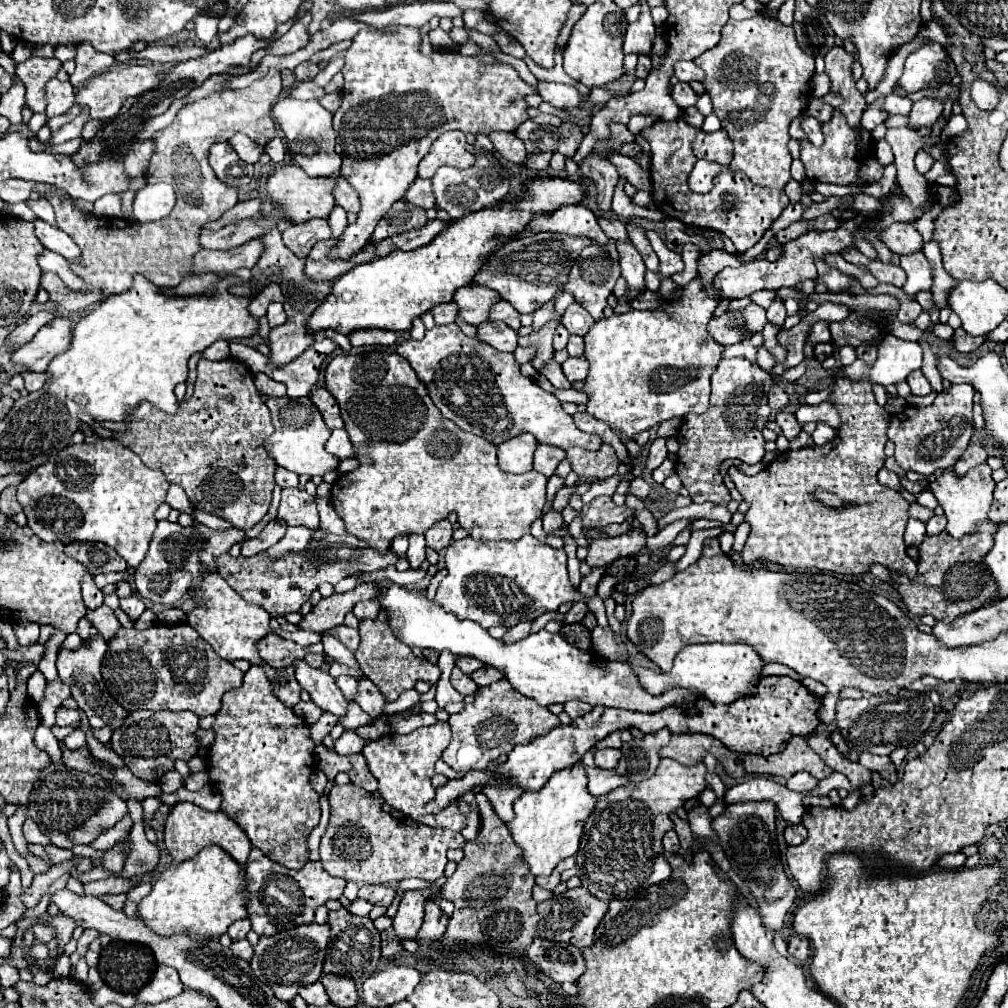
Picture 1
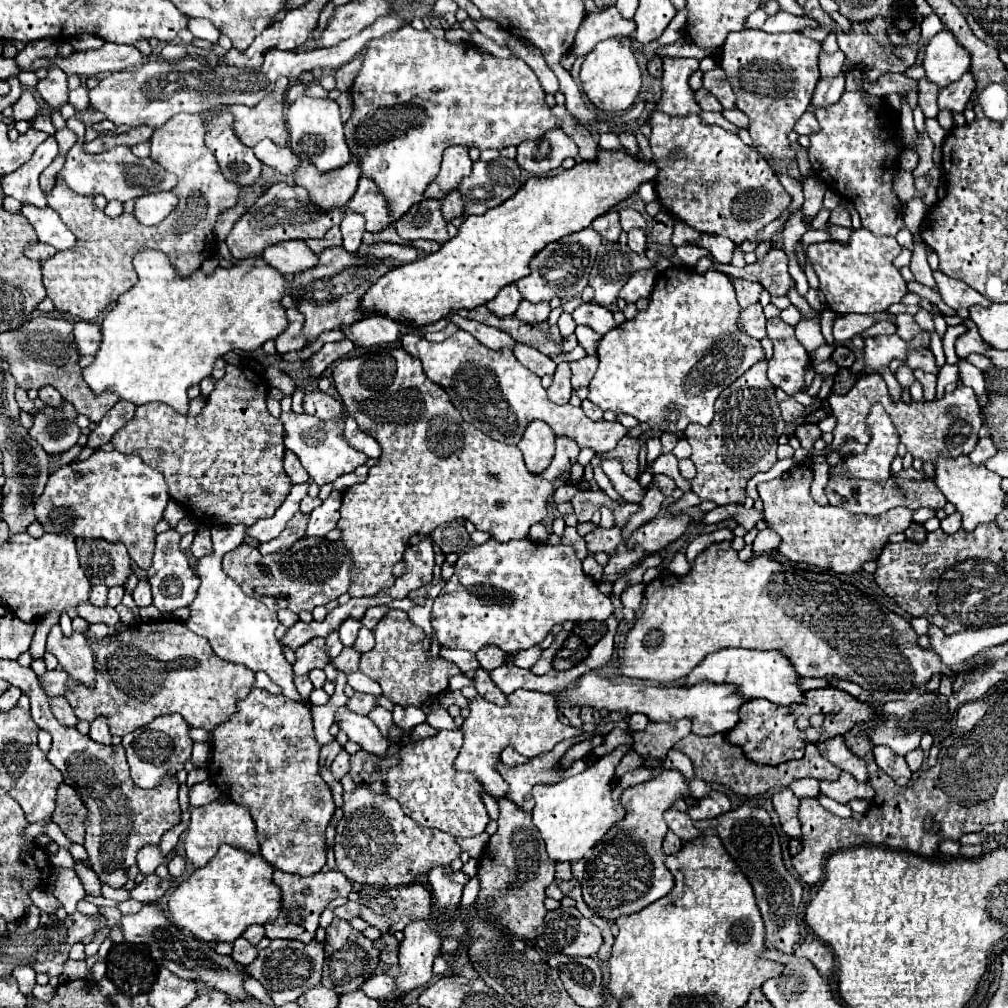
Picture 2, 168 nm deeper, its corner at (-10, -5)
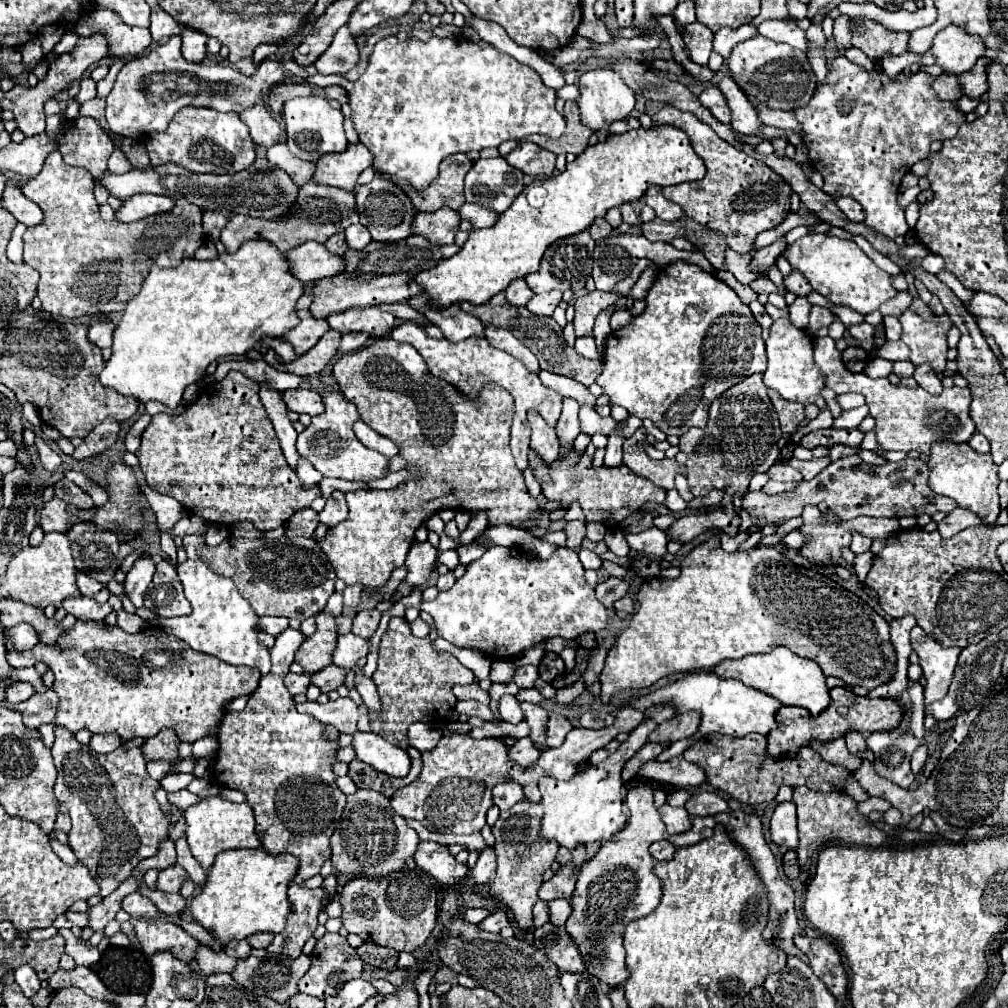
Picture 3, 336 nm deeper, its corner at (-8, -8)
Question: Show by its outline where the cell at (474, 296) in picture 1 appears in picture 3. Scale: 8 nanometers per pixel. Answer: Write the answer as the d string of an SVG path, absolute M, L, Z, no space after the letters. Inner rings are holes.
M520 278L520 280L514 280L508 288L506 288L506 300L512 304L512 306L526 306L526 302L534 296L534 292L528 288L526 280Z

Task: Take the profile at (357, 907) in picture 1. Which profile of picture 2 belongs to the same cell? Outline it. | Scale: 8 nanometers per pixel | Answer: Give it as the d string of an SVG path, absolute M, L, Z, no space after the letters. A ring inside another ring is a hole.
M348 901L346 905L336 907L336 909L334 909L334 913L336 913L336 917L350 921L350 919L354 919L354 917L358 917L358 915L360 915L360 903L358 903L358 901Z

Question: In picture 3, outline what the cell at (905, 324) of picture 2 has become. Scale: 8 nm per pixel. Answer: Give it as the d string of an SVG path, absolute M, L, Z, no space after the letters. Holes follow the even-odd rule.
M906 310L900 316L902 336L900 340L910 348L912 364L928 364L934 372L944 372L946 364L946 332L952 328L952 320L944 316L934 316L932 320L924 320L914 310Z

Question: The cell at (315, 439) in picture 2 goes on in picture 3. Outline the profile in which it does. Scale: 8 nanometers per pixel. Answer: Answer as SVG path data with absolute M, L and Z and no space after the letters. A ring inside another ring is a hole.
M336 390L336 392L328 392L328 396L324 394L324 414L314 416L312 424L298 434L298 454L308 458L312 462L312 466L322 472L322 476L330 476L330 478L344 478L344 480L376 480L376 478L384 478L388 474L388 462L390 458L380 456L380 452L364 448L364 444L360 444L360 440L356 440L354 432L352 432L352 424L356 420L360 420L356 406L346 400L346 396Z

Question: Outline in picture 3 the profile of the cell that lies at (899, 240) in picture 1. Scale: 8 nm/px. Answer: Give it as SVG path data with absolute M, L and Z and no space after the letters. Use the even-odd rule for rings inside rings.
M810 234L794 244L790 244L782 256L790 262L794 270L798 270L814 288L814 292L826 296L834 304L846 304L856 312L870 314L878 310L878 306L896 296L892 286L892 278L880 270L854 242L840 240L830 234Z

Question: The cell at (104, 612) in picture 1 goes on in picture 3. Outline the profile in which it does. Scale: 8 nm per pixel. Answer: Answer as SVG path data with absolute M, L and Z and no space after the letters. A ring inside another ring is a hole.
M72 596L72 598L64 600L62 608L68 614L76 616L78 620L94 620L94 622L104 620L112 612L110 604L98 604L96 600L88 598L88 596Z

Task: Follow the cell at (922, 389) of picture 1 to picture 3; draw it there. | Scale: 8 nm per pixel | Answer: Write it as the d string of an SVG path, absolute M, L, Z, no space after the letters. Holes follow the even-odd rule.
M928 364L916 366L912 378L918 382L918 386L922 386L924 390L928 390L930 394L940 394L942 392L942 382L940 382L938 374L932 372L932 368Z

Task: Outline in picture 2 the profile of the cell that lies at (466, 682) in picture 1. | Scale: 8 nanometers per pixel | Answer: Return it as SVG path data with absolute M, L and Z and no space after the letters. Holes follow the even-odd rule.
M476 669L472 679L474 679L474 687L478 689L478 693L480 693L484 699L488 699L490 703L496 703L496 705L506 705L506 695L492 683L488 671Z

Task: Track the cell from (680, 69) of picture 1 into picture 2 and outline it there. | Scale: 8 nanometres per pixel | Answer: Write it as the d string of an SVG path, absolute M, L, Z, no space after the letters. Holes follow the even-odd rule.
M720 67L706 71L704 77L702 77L702 83L704 83L702 87L708 89L708 91L722 103L724 109L734 109L734 99L736 99L736 97L734 97L732 87L730 87L730 83L728 83L728 79L726 79L726 75L722 73Z

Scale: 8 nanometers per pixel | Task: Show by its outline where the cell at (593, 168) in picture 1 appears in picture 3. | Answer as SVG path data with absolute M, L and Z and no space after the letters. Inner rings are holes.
M568 100L566 102L566 108L564 108L564 118L566 118L566 132L558 138L558 140L550 140L548 136L540 136L540 134L532 134L530 136L530 142L538 144L540 148L546 148L546 150L554 150L558 154L582 154L584 148L588 146L588 138L592 134L590 128L586 128L582 122L580 122L580 112L578 112L578 104L574 100Z

